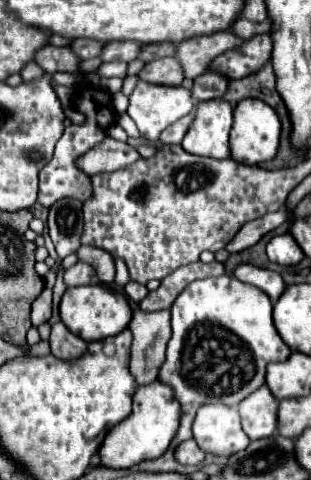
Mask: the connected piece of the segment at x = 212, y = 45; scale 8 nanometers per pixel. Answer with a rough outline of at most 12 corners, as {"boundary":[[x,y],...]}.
{"boundary":[[229,31],[177,43],[183,75],[195,79],[229,47],[243,41]]}

